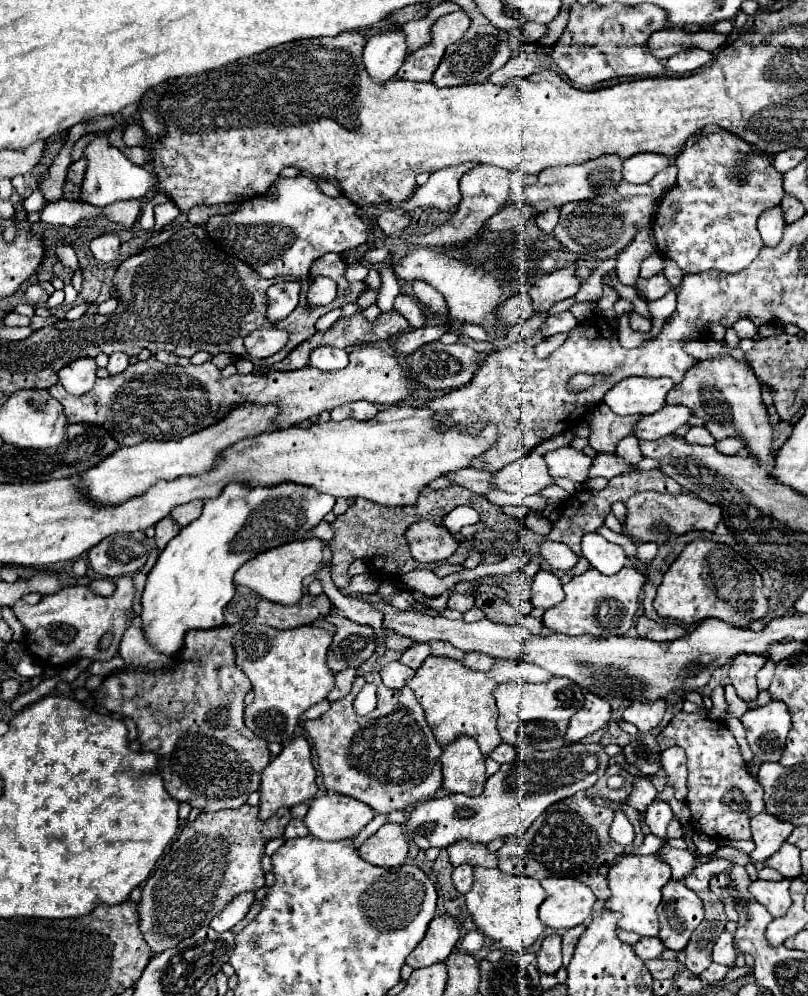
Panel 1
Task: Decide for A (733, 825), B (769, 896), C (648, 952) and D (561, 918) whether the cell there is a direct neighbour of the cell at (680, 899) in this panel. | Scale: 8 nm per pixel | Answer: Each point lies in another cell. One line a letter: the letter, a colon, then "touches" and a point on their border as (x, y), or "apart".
A: apart
B: apart
C: touches (661, 942)
D: apart

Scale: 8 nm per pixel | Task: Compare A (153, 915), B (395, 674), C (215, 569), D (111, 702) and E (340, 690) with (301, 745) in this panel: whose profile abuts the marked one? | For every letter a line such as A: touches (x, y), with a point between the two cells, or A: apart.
A: touches (272, 815)
B: apart
C: apart
D: touches (261, 772)
E: apart

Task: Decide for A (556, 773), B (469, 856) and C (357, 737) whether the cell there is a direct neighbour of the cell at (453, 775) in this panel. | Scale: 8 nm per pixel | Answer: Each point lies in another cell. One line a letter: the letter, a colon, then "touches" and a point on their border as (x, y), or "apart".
A: touches (471, 795)
B: apart
C: touches (441, 766)

